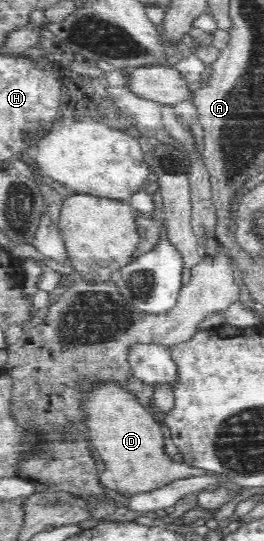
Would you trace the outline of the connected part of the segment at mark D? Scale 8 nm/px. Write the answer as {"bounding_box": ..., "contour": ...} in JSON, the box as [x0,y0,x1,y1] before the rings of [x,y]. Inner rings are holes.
{"bounding_box":[85,383,206,497],"contour":[[[104,383],[94,387],[90,394],[89,401],[85,404],[85,410],[88,412],[86,422],[90,430],[91,443],[105,464],[105,470],[100,474],[100,481],[106,489],[122,493],[123,497],[132,497],[134,494],[157,490],[176,480],[206,475],[205,469],[190,467],[182,462],[173,462],[172,457],[164,452],[164,435],[160,430],[160,424],[136,399],[135,394],[127,390],[126,385]]]}

